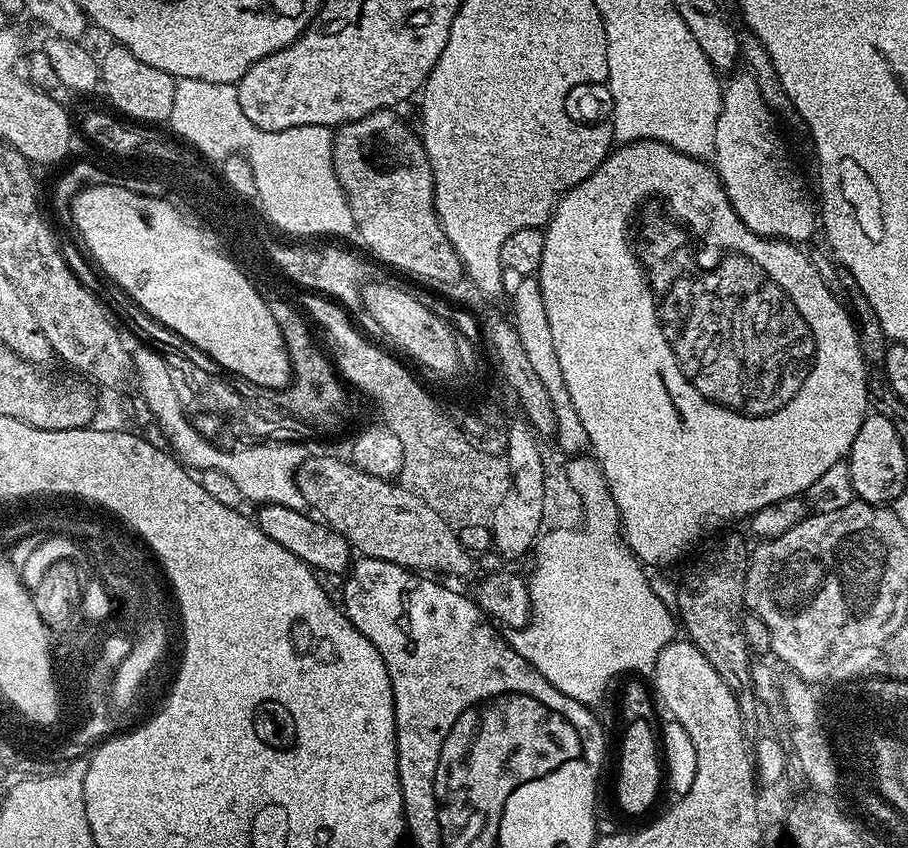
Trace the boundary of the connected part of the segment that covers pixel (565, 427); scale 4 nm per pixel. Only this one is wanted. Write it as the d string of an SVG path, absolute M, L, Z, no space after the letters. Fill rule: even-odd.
M525 275L516 280L516 289L512 292L512 312L516 333L522 342L522 350L526 350L526 359L530 361L530 367L534 374L547 385L551 392L552 400L556 403L556 415L560 418L560 440L565 448L584 448L586 430L582 426L582 421L578 419L578 414L574 414L574 402L570 402L570 390L562 380L562 369L558 366L558 358L554 354L554 337L550 334L550 321L546 318L546 306L540 297L540 282L535 275Z

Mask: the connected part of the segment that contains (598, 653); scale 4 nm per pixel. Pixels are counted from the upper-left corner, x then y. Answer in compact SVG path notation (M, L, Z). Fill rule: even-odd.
M604 504L604 516L600 516L600 524L592 524L592 528L588 529L587 532L556 532L555 535L548 536L543 542L543 547L540 548L539 561L540 566L532 570L527 577L528 593L532 603L532 619L528 621L528 625L525 628L509 631L506 639L512 645L514 651L522 654L522 658L526 658L526 662L530 662L530 666L534 666L538 670L538 674L542 674L542 678L546 678L546 682L550 682L550 686L562 690L562 694L566 694L566 698L574 698L574 702L596 706L596 703L603 698L604 691L608 688L608 683L619 672L642 674L638 672L651 673L655 669L658 654L667 644L672 643L678 632L678 624L674 619L673 609L669 605L668 609L664 605L663 598L652 589L652 584L648 581L647 574L644 573L647 572L645 565L641 564L633 556L632 549L628 547L627 543L622 542L621 522L612 520L612 508L608 508L608 504Z

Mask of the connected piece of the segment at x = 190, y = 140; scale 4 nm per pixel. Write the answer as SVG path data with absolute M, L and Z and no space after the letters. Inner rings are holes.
M198 78L177 79L174 90L174 108L167 123L181 136L185 145L191 146L200 156L223 156L236 147L243 148L252 159L256 181L260 185L271 227L292 236L352 236L354 218L350 214L348 196L336 177L336 160L332 157L333 129L322 126L294 126L290 130L261 132L238 106L236 85L202 82Z

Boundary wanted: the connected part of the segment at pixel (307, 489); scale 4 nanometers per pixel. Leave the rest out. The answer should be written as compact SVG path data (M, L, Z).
M336 454L333 456L309 455L308 461L297 470L296 481L298 490L302 490L302 498L306 498L308 508L329 528L345 536L361 557L369 556L394 562L398 566L410 568L421 574L445 572L448 576L468 576L476 568L471 554L464 549L463 542L456 537L459 536L457 529L444 522L422 498L415 496L399 483L371 476L354 465L348 464Z

